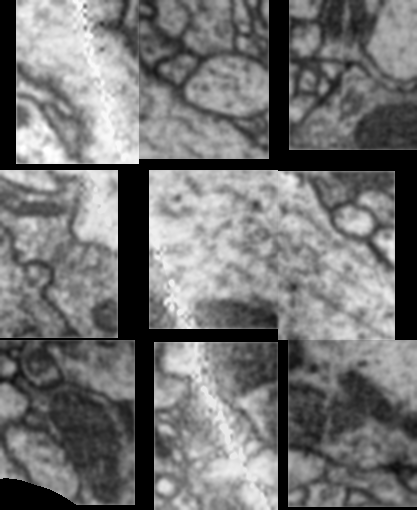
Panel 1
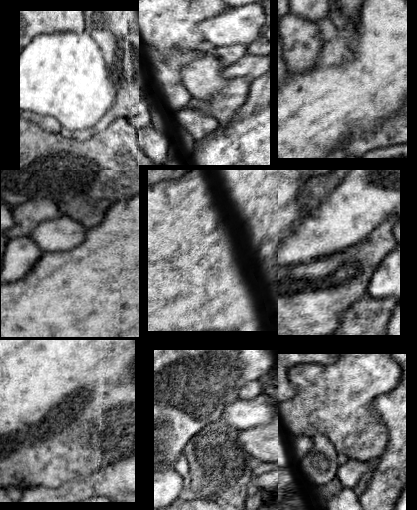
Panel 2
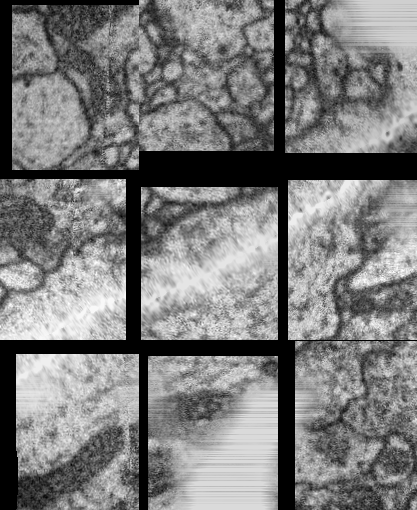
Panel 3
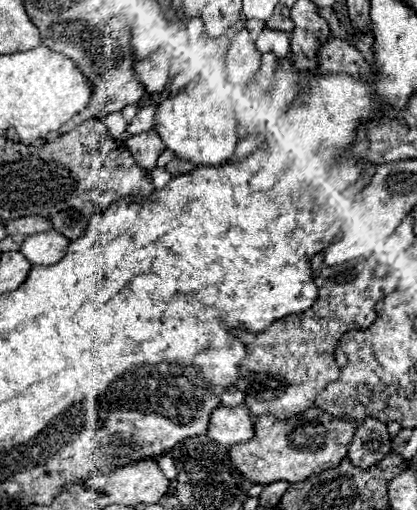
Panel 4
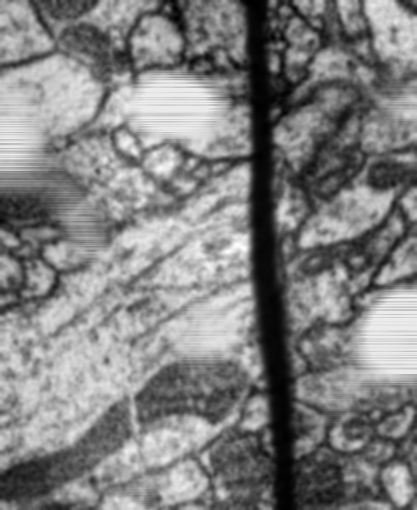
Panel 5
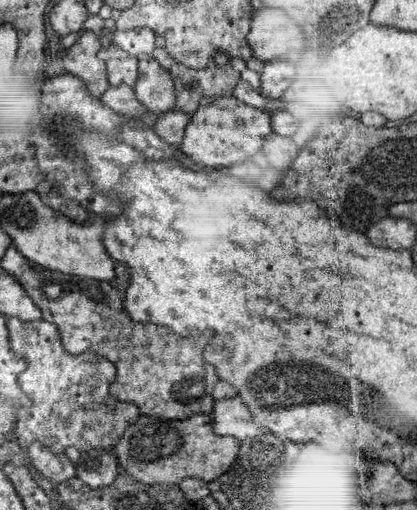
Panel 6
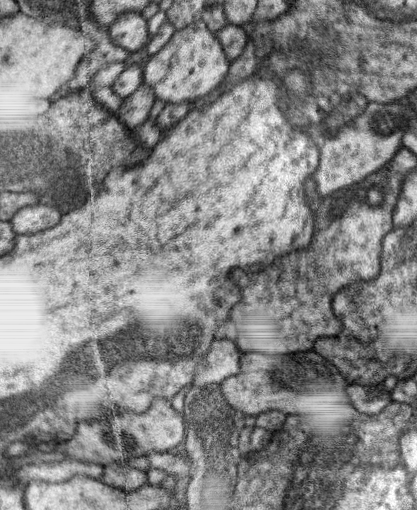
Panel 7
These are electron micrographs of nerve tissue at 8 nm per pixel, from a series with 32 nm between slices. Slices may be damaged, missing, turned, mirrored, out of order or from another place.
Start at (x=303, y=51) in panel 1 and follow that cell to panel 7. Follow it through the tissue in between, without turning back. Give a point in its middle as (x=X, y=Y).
(x=131, y=30)

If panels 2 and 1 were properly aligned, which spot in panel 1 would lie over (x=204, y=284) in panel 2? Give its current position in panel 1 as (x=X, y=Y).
(x=256, y=257)

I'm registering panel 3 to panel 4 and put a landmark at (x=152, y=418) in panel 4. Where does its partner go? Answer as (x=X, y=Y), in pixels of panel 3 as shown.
(x=179, y=442)

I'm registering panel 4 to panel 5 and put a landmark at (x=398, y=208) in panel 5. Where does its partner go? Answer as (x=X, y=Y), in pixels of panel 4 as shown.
(x=409, y=216)

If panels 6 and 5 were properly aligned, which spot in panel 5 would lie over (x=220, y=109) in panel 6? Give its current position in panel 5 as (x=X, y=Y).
(x=230, y=107)

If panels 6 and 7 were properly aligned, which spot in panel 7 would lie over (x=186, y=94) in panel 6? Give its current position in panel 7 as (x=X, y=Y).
(x=214, y=13)

